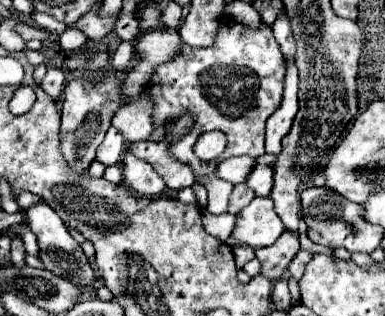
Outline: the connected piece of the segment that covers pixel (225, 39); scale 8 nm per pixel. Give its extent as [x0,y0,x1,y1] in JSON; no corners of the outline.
[144,21,284,215]

